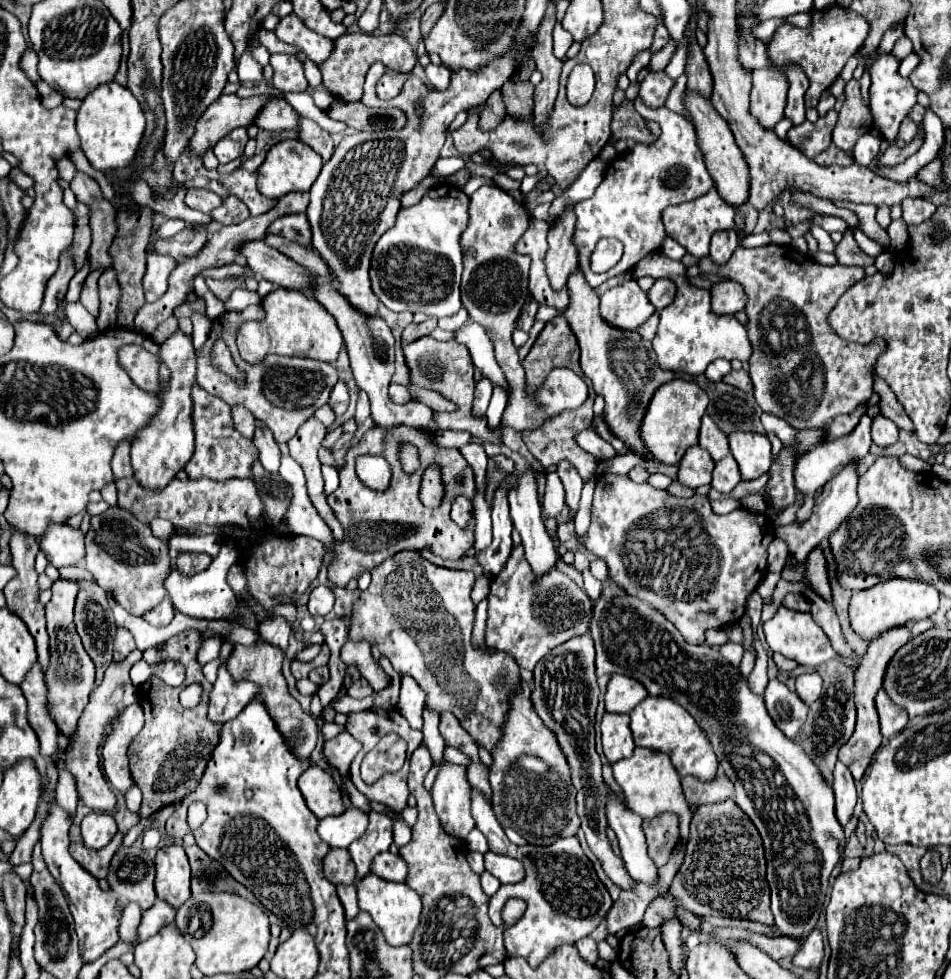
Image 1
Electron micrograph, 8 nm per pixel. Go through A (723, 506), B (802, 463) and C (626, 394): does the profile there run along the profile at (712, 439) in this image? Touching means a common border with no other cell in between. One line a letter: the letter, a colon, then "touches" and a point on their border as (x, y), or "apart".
A: apart
B: apart
C: apart

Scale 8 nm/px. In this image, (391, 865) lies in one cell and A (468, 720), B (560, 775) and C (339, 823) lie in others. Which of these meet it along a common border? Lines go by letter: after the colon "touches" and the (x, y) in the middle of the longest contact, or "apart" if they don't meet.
A: apart
B: apart
C: apart

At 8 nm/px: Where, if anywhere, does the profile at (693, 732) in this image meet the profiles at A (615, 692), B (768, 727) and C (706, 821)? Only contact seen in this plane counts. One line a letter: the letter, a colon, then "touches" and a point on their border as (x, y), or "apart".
A: touches (639, 703)
B: touches (694, 719)
C: apart

